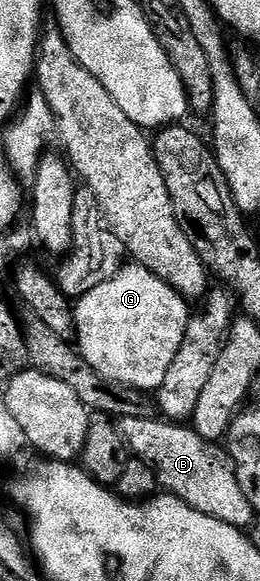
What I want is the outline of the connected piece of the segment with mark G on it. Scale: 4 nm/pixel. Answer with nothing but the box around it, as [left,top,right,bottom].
[73,266,192,392]

